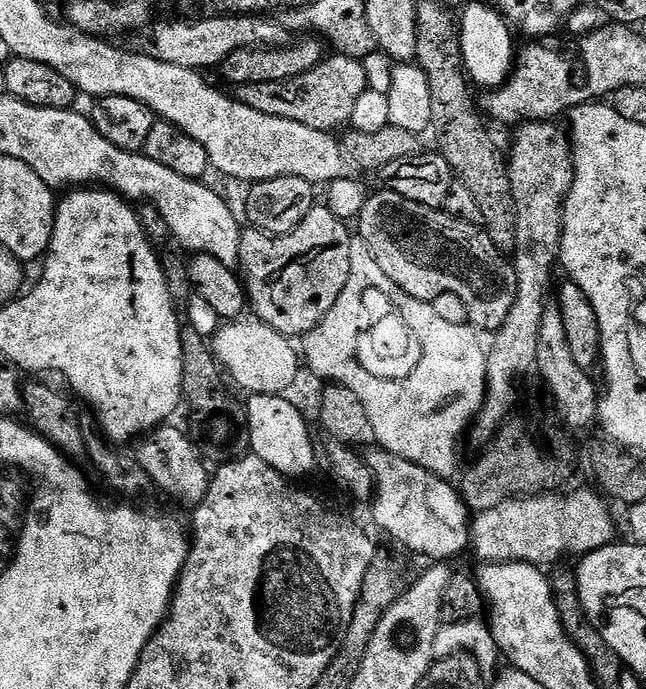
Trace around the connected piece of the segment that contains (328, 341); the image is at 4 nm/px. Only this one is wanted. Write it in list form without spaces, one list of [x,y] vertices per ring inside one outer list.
[[[356,238],[350,246],[350,278],[330,314],[303,337],[303,359],[324,382],[346,386],[346,390],[354,390],[354,394],[362,398],[362,406],[366,406],[366,414],[383,451],[406,458],[436,476],[452,478],[460,460],[460,439],[463,436],[465,439],[488,395],[486,344],[480,341],[481,333],[470,323],[446,322],[432,302],[416,300],[416,332],[420,332],[420,340],[424,340],[424,357],[419,362],[424,372],[403,382],[372,380],[360,369],[360,364],[356,364],[356,316],[360,316],[360,292],[367,284],[380,284],[391,296],[404,293],[386,278],[366,242]]]

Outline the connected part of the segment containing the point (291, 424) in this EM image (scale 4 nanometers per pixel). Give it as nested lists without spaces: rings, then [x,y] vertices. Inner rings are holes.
[[[249,395],[246,400],[246,440],[252,443],[251,455],[262,458],[266,466],[274,466],[289,478],[308,476],[316,468],[316,448],[312,445],[312,432],[304,421],[304,416],[291,404],[279,396]]]

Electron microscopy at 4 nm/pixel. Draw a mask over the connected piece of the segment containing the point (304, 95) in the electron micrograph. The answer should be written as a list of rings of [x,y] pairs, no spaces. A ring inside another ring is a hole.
[[[332,54],[314,66],[314,70],[298,74],[298,78],[265,84],[241,84],[238,99],[254,110],[262,110],[278,118],[290,118],[290,122],[302,122],[302,126],[310,126],[310,130],[335,133],[336,128],[349,123],[354,104],[370,88],[364,66],[354,57]]]

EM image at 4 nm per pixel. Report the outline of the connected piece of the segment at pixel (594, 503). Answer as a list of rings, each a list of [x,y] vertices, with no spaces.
[[[580,488],[569,496],[556,496],[560,494],[518,496],[515,500],[502,502],[502,506],[494,506],[494,510],[479,513],[471,523],[470,552],[477,556],[477,561],[486,564],[522,562],[545,566],[544,564],[558,563],[563,556],[583,558],[588,553],[613,543],[615,536],[612,535],[615,532],[617,535],[618,532],[617,521],[616,524],[612,521],[612,512],[608,509],[609,501],[599,491],[596,492],[591,492],[588,488]]]

